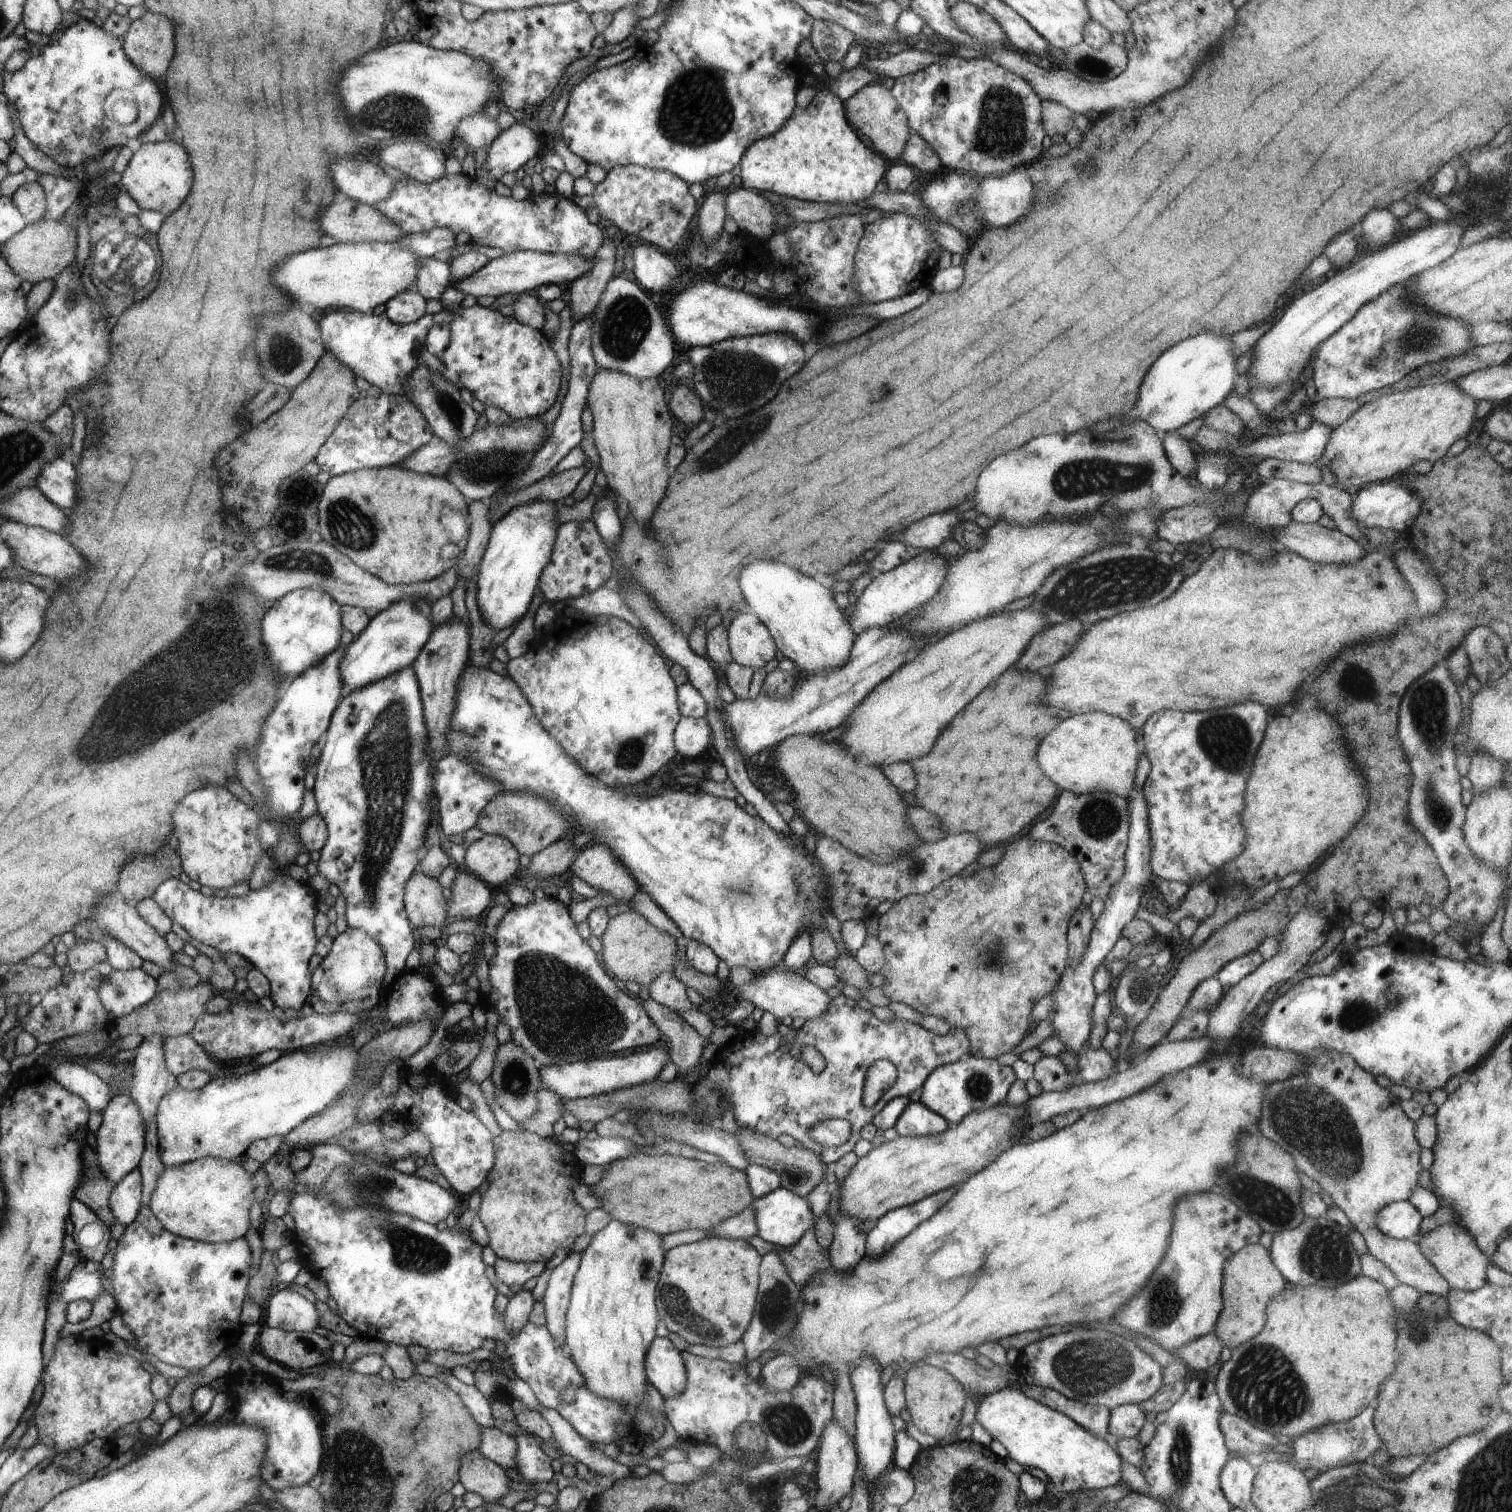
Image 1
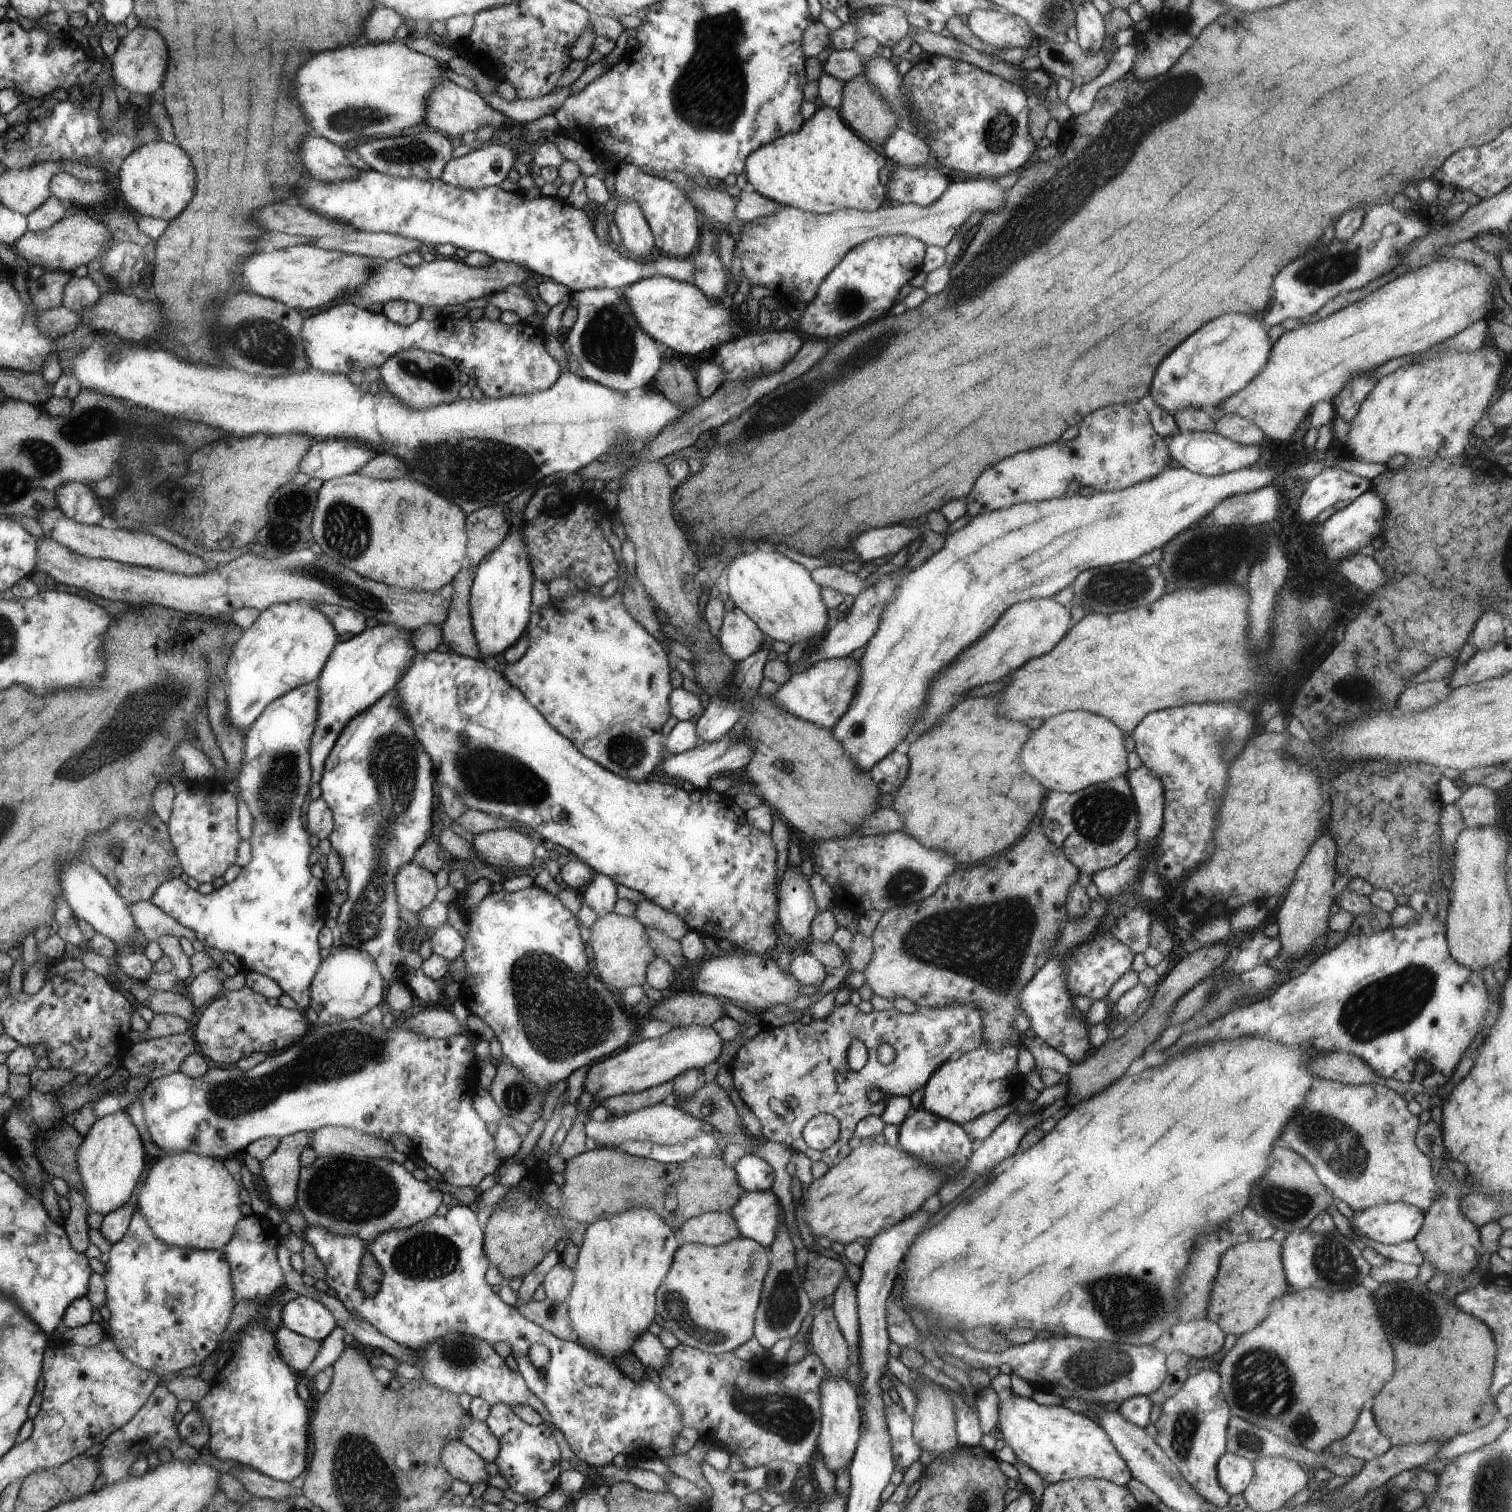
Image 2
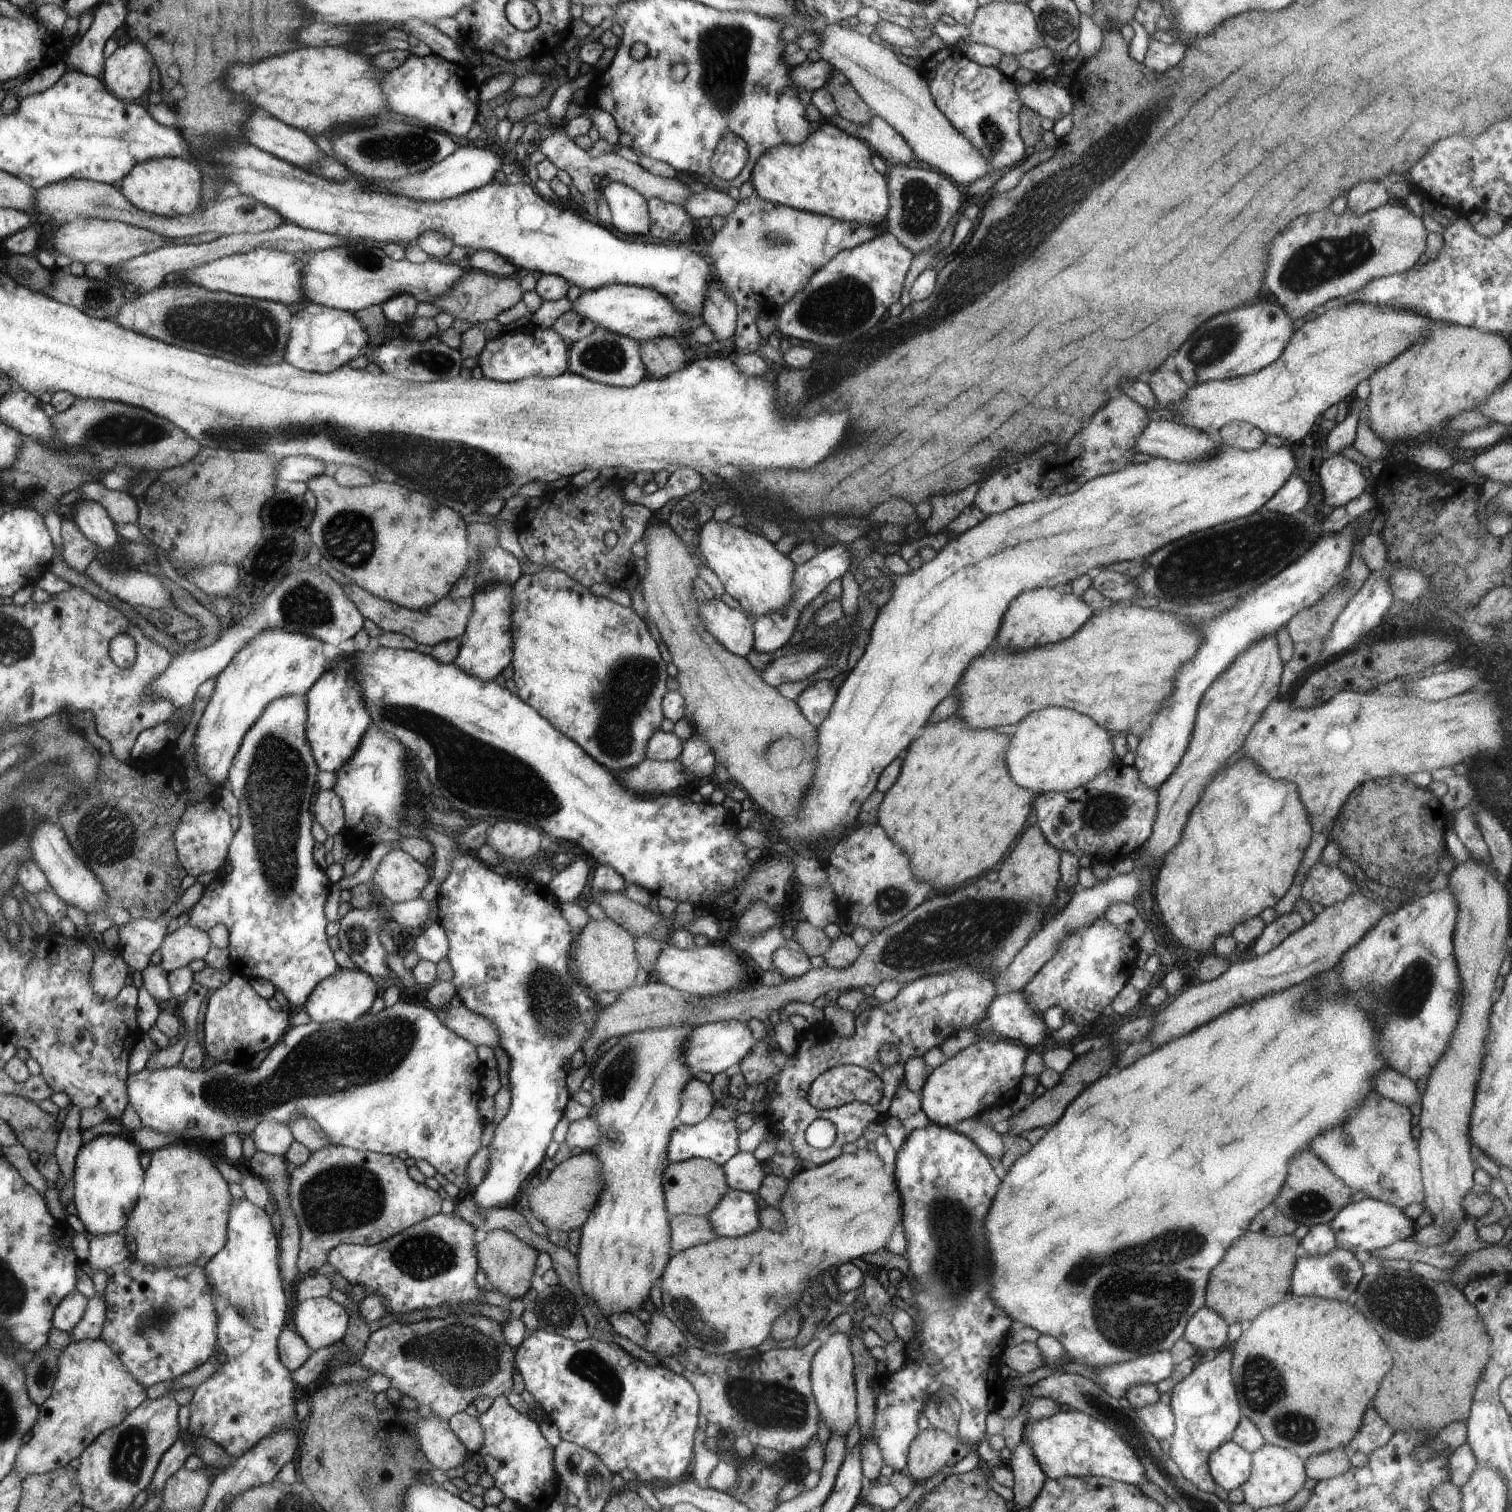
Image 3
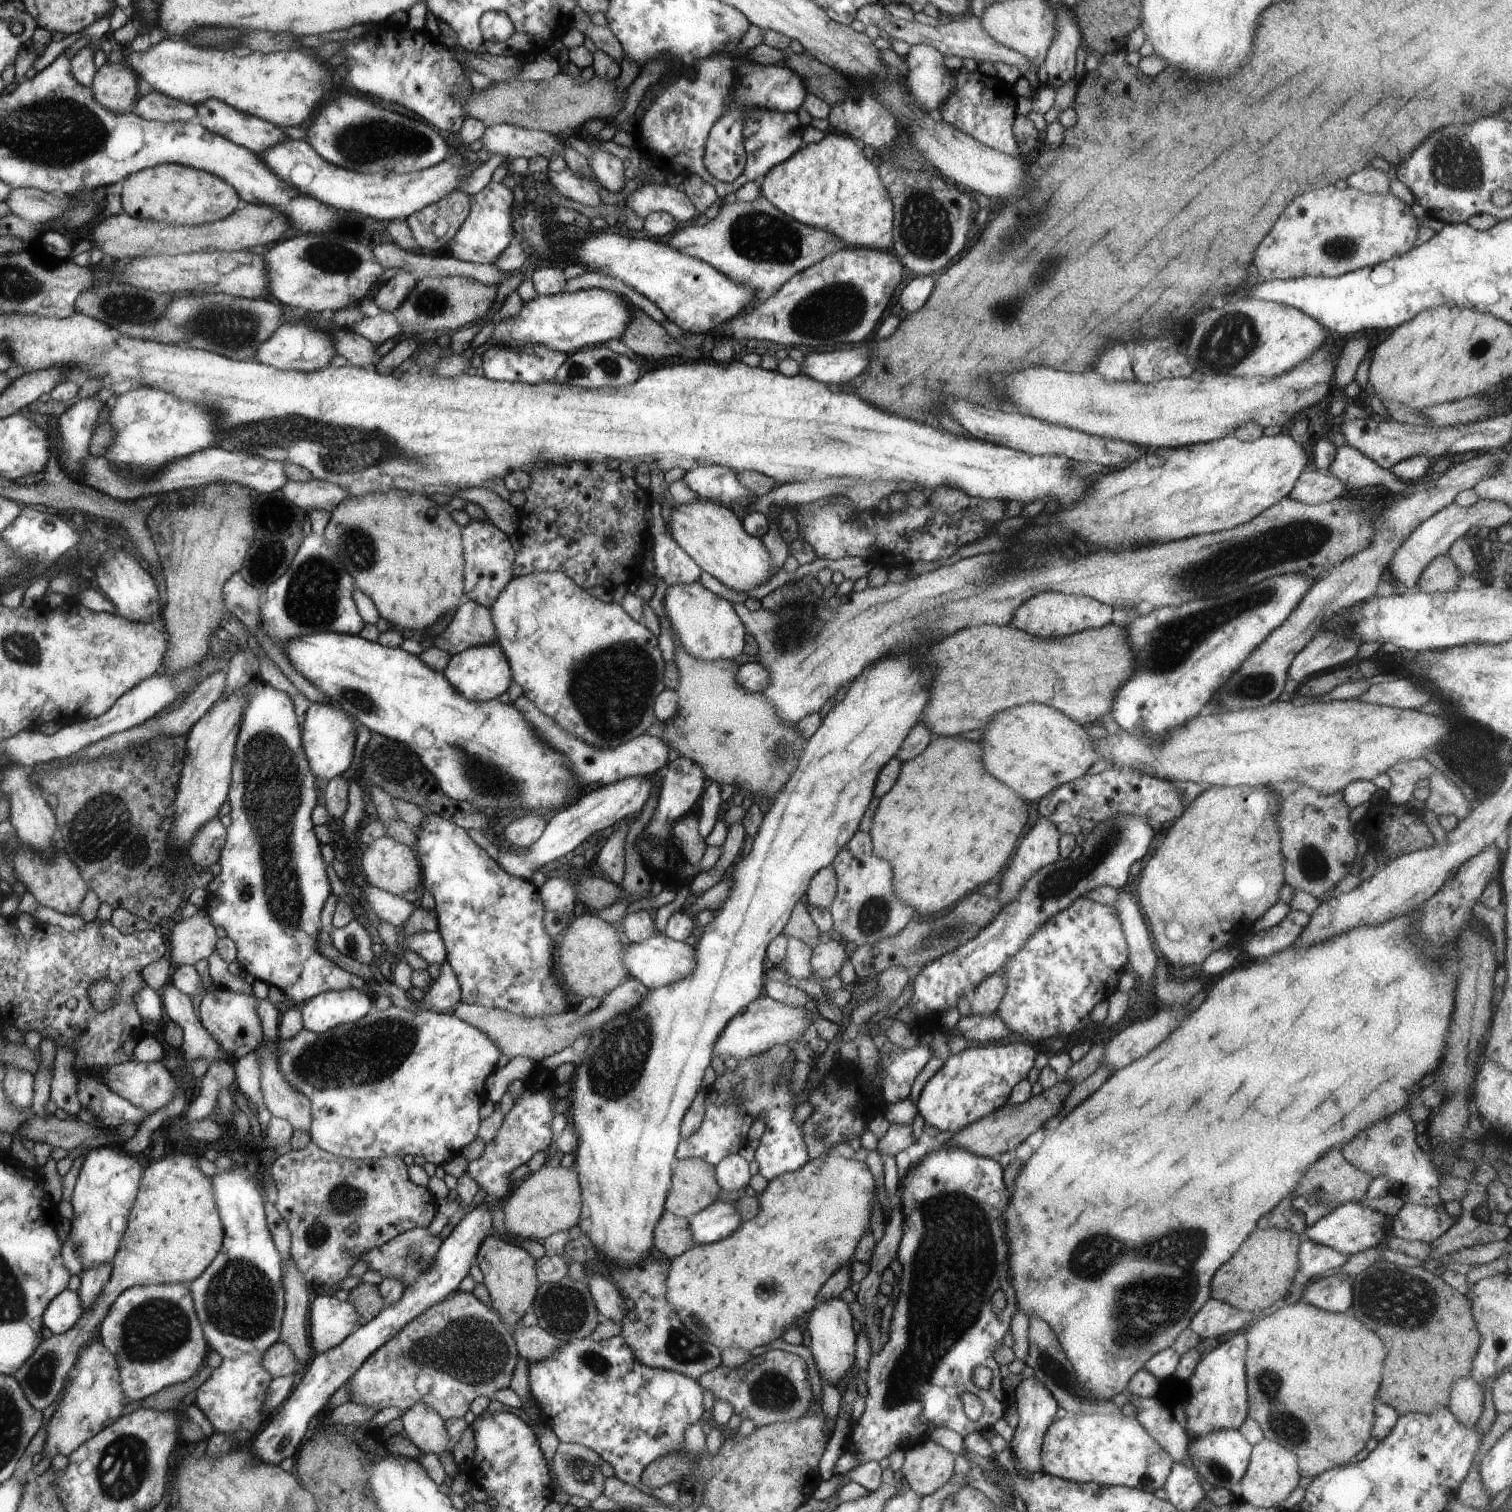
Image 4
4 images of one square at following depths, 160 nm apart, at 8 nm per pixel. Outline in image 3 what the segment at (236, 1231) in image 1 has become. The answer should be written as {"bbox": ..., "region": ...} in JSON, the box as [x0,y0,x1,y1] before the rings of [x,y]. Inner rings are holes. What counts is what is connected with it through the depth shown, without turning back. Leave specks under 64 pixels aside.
{"bbox":[123,1144,231,1266],"region":[[[191,1144],[164,1146],[150,1154],[143,1197],[123,1231],[131,1244],[131,1257],[146,1266],[207,1266],[227,1245],[231,1207],[228,1182],[205,1152]]]}

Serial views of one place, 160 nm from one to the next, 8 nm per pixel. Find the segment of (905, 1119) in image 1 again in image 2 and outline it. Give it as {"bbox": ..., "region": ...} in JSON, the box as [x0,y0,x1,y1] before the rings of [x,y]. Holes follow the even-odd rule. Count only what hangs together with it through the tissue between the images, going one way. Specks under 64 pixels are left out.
{"bbox":[898,1109,977,1178],"region":[[[914,1109],[900,1127],[898,1146],[904,1148],[908,1154],[914,1154],[916,1158],[922,1158],[922,1162],[934,1168],[945,1168],[951,1178],[959,1169],[964,1168],[977,1145],[966,1134],[963,1125],[940,1118],[923,1109]]]}

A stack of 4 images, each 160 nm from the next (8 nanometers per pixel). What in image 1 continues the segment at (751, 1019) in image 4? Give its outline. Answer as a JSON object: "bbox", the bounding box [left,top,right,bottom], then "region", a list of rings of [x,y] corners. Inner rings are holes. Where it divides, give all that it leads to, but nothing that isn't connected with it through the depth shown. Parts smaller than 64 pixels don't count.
{"bbox":[539,1048,670,1099],"region":[[[654,1048],[654,1050],[634,1052],[626,1057],[600,1057],[600,1059],[588,1059],[559,1065],[541,1064],[539,1079],[543,1089],[555,1092],[562,1099],[581,1099],[650,1082],[658,1078],[660,1071],[669,1061],[670,1054],[668,1056],[666,1050]]]}

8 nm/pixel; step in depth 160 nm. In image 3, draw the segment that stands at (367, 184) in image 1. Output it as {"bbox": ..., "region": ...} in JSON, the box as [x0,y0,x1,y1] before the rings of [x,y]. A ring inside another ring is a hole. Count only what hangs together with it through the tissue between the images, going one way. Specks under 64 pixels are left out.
{"bbox":[248,110,326,169],"region":[[[264,110],[252,114],[252,122],[248,122],[248,144],[306,169],[317,166],[326,156],[306,131],[292,128]]]}

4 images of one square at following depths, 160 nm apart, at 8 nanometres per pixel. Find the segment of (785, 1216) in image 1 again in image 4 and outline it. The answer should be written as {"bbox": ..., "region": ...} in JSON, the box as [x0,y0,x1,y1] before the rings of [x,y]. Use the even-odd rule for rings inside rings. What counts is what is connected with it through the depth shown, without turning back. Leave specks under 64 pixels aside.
{"bbox":[689,1200,743,1245],"region":[[[722,1200],[710,1205],[689,1218],[695,1245],[723,1241],[741,1228],[743,1220],[732,1200]]]}

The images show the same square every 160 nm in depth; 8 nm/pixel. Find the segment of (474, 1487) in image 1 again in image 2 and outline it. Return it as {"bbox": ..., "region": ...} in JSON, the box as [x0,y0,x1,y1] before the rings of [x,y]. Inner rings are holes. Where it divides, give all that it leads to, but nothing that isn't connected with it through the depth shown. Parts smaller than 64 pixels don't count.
{"bbox":[441,1439,491,1485],"region":[[[458,1439],[448,1441],[443,1446],[441,1459],[453,1479],[458,1478],[472,1485],[480,1484],[478,1480],[488,1483],[491,1478],[486,1472],[486,1461]]]}

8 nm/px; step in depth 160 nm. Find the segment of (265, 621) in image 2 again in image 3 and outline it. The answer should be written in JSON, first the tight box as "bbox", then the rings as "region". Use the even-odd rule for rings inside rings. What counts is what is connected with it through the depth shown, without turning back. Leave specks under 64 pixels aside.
{"bbox":[192,628,326,789],"region":[[[268,628],[268,630],[264,630],[264,634],[260,634],[258,638],[252,638],[248,642],[248,646],[244,646],[235,658],[232,658],[232,662],[229,666],[226,666],[226,670],[216,677],[214,694],[212,694],[208,706],[204,708],[192,743],[196,766],[198,766],[200,773],[206,776],[209,784],[214,789],[217,787],[222,789],[225,786],[236,754],[239,753],[240,746],[243,745],[248,730],[251,730],[251,727],[259,721],[260,714],[263,714],[264,710],[273,701],[276,701],[276,698],[306,695],[312,689],[312,686],[319,681],[322,674],[326,672],[326,667],[324,642],[320,642],[316,638],[310,638],[302,632],[288,632],[286,628]]]}

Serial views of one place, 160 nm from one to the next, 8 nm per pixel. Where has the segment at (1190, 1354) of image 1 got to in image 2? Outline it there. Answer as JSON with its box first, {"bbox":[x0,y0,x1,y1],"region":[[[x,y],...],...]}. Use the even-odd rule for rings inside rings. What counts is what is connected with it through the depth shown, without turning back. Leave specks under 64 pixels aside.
{"bbox":[1151,1317,1225,1358],"region":[[[1207,1317],[1199,1321],[1176,1323],[1151,1345],[1168,1356],[1173,1352],[1206,1358],[1216,1354],[1224,1344],[1225,1332]]]}

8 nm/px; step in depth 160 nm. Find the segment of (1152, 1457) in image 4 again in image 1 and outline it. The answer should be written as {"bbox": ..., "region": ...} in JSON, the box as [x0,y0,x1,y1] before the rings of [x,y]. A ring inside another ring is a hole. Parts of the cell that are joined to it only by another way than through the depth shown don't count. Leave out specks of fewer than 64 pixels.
{"bbox":[975,1372,1122,1496],"region":[[[1016,1372],[1008,1374],[1008,1378],[1011,1380],[1010,1388],[978,1400],[975,1415],[976,1422],[988,1431],[993,1440],[998,1440],[1006,1448],[1007,1456],[1024,1466],[1025,1470],[1029,1471],[1031,1468],[1042,1470],[1054,1485],[1055,1495],[1063,1496],[1081,1489],[1104,1488],[1119,1484],[1122,1481],[1122,1468],[1120,1468],[1122,1459],[1106,1440],[1098,1438],[1092,1431],[1082,1428],[1072,1418],[1068,1418],[1068,1415],[1028,1398],[1019,1391],[1018,1382],[1021,1378],[1018,1378],[1017,1375]]]}

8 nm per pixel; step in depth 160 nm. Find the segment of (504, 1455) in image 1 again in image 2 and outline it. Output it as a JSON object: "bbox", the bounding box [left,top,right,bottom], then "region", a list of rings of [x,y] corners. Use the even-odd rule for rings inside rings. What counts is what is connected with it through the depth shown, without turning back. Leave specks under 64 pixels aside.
{"bbox":[459,1417,500,1463],"region":[[[471,1417],[459,1430],[459,1441],[466,1444],[487,1462],[494,1463],[500,1452],[498,1438],[490,1432],[484,1421]]]}

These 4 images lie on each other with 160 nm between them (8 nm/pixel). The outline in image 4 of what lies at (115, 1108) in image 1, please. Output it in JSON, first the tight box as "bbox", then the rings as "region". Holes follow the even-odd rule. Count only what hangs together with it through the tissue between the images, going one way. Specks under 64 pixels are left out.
{"bbox":[69,1145,142,1269],"region":[[[120,1145],[98,1147],[85,1155],[70,1200],[73,1217],[69,1232],[82,1259],[82,1269],[113,1261],[135,1206],[138,1186],[142,1186],[140,1176],[142,1166]]]}

